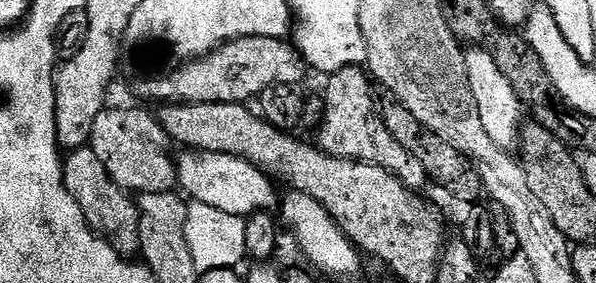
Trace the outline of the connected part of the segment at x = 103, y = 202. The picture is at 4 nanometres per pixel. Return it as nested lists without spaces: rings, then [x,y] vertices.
[[[88,146],[68,153],[63,160],[63,171],[67,190],[75,198],[75,202],[79,202],[79,210],[83,210],[83,218],[87,218],[93,231],[102,236],[122,256],[136,257],[141,250],[141,211],[137,209],[137,200],[109,177],[107,166],[99,162],[99,158]]]

